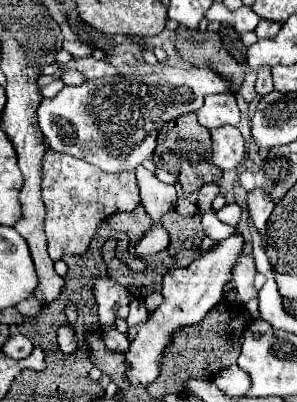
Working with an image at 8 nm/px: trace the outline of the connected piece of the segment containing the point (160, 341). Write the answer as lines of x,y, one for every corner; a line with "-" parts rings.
236,228
234,236
212,246
208,252
196,258
188,268
172,268
164,274
164,284
162,284
164,302
150,314
148,322
138,330
136,338
130,344
130,350
126,352
126,360
130,364
128,380
132,384
146,384
146,386
152,384
154,378
158,376
160,358
166,344
170,342
170,334
186,324
198,324
222,300
224,284
232,280
234,266
238,256
242,254
242,248
244,248
244,236

